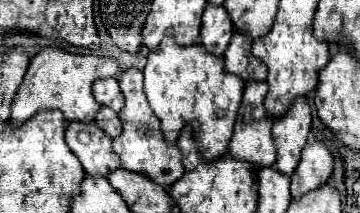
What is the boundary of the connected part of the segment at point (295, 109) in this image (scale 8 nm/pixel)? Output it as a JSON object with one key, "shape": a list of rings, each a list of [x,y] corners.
{"shape":[[[297,97],[283,119],[273,123],[273,139],[277,139],[277,171],[291,175],[301,159],[311,129],[311,107],[305,97]]]}

